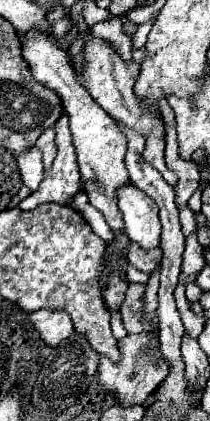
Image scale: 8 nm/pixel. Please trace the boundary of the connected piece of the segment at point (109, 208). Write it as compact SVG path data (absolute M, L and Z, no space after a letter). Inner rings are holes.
M33 27L31 31L27 31L27 35L21 37L21 47L23 47L23 57L33 73L33 79L49 87L61 97L61 105L71 119L71 133L73 133L73 145L77 149L79 171L81 171L81 179L87 181L87 195L89 195L91 205L97 207L105 215L113 231L123 231L123 219L117 209L115 189L119 185L129 183L125 161L123 161L125 151L127 151L127 139L115 127L115 121L107 115L107 111L103 111L91 99L87 89L77 81L77 73L69 63L69 55L61 51L55 43L51 43L45 31Z

